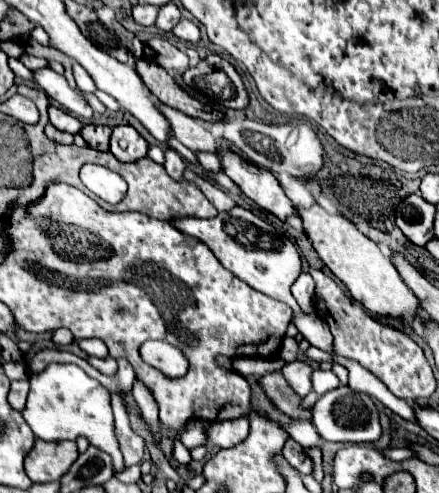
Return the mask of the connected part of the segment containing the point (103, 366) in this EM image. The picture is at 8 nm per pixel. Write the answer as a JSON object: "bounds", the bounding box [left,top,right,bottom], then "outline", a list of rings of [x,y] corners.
{"bounds":[86,356,118,376],"outline":[[[88,356],[86,358],[98,372],[102,372],[104,376],[116,376],[118,372],[118,366],[116,366],[116,360],[110,358],[110,360],[100,360],[100,358],[94,358],[94,356]]]}

